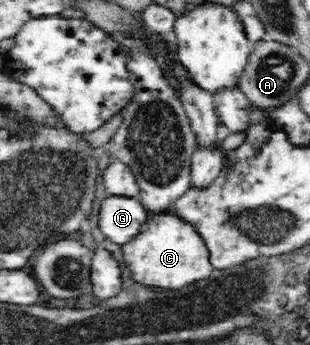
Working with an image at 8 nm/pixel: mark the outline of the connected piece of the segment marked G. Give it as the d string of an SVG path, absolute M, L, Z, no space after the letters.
M109 196L101 202L99 227L114 244L126 246L133 241L143 230L143 225L148 219L148 211L144 209L144 204L132 196Z

